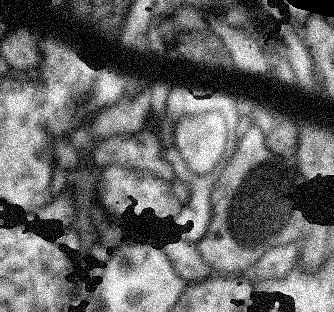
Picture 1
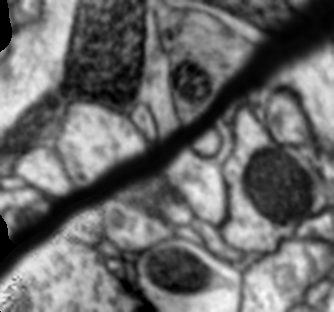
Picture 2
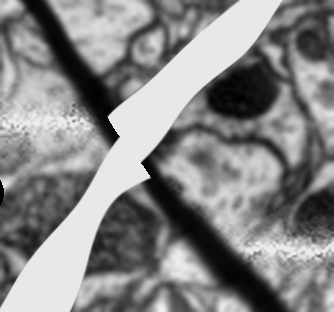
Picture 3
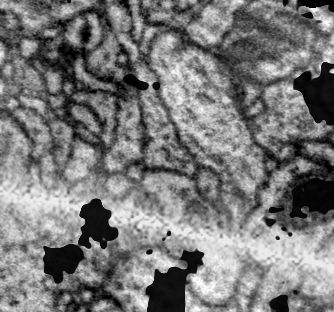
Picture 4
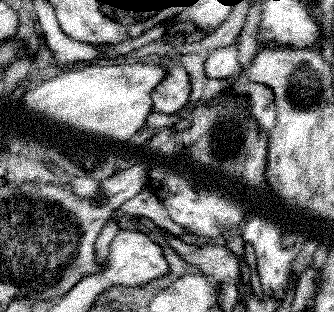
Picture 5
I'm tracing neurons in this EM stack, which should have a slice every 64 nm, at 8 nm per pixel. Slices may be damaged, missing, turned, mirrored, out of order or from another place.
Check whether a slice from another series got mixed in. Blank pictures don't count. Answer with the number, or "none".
4

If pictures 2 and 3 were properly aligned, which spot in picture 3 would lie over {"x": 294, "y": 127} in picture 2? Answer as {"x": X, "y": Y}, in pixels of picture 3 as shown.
{"x": 158, "y": 47}

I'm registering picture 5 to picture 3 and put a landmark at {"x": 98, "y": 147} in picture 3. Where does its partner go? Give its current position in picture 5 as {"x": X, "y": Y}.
{"x": 74, "y": 184}

